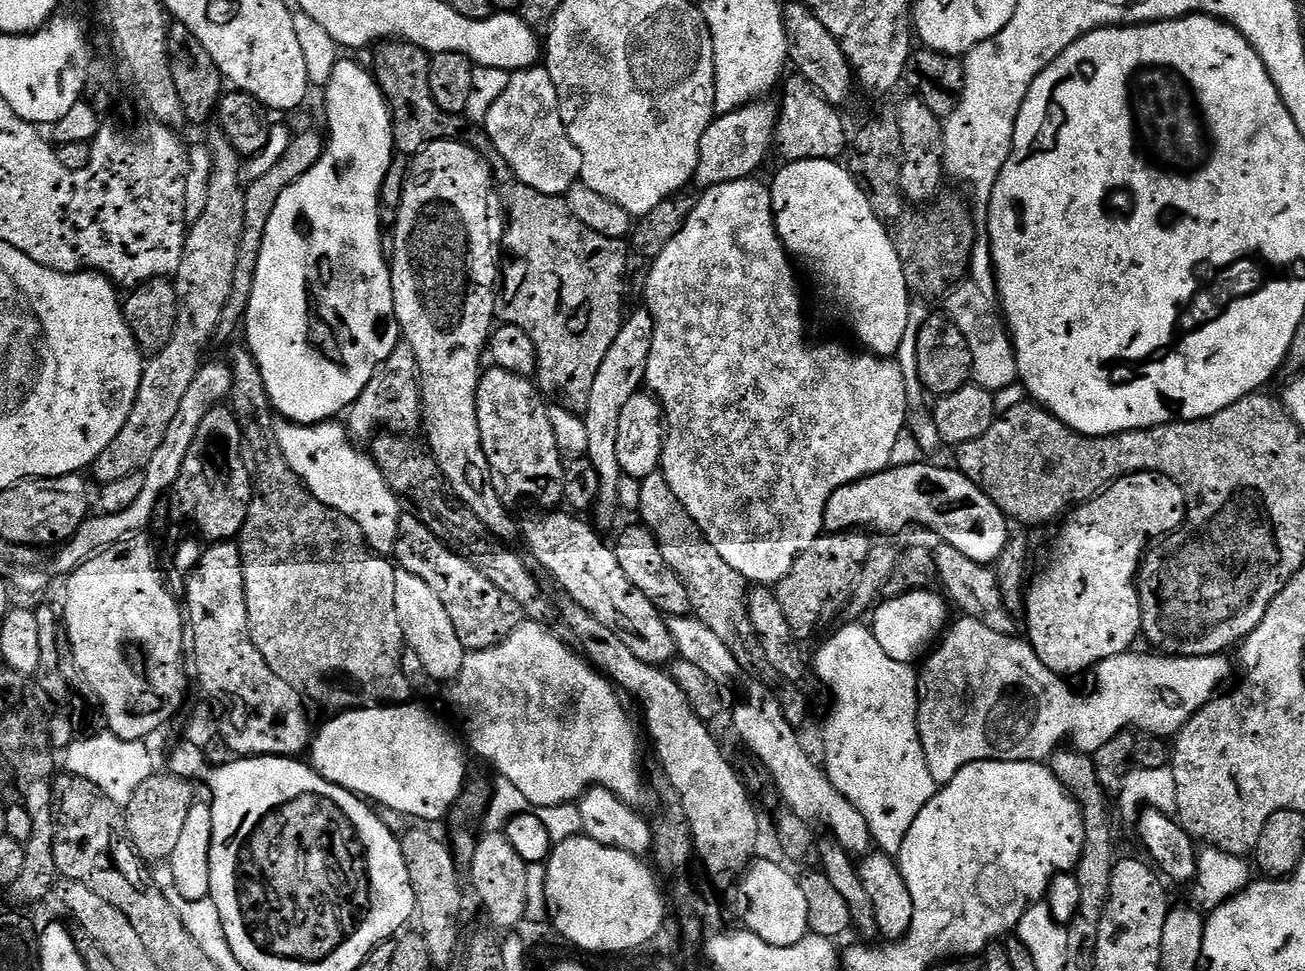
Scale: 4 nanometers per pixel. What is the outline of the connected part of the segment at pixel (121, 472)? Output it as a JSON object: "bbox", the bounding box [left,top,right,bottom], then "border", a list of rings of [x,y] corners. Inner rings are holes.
{"bbox":[90,130,246,486],"border":[[[213,130],[208,136],[208,148],[212,151],[212,173],[208,176],[208,197],[204,200],[204,209],[200,212],[200,217],[191,221],[188,229],[188,236],[184,240],[182,250],[182,262],[178,266],[174,277],[176,286],[176,297],[178,298],[178,314],[176,315],[176,325],[174,334],[170,334],[170,342],[162,351],[155,353],[145,363],[144,373],[138,386],[138,394],[134,398],[134,406],[128,415],[126,426],[118,430],[118,435],[114,437],[114,442],[98,454],[98,458],[93,462],[90,469],[90,476],[93,481],[97,480],[97,485],[103,486],[110,482],[119,482],[122,478],[127,478],[129,474],[143,472],[154,453],[162,444],[164,435],[170,425],[170,421],[178,411],[178,406],[182,403],[182,398],[186,398],[186,390],[190,390],[190,382],[198,374],[202,363],[200,355],[204,352],[204,347],[213,343],[216,335],[216,327],[222,318],[222,310],[232,293],[234,286],[234,266],[238,266],[238,250],[242,242],[242,230],[244,229],[244,219],[246,218],[246,202],[244,201],[245,185],[242,183],[242,157],[236,153],[234,146],[219,130]]]}

